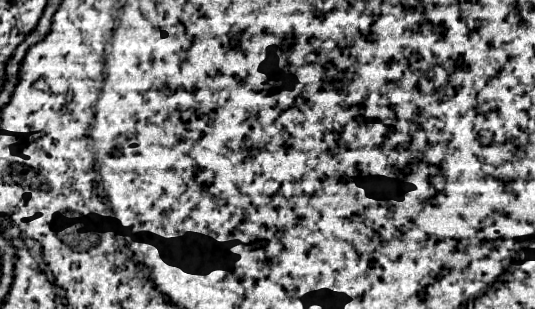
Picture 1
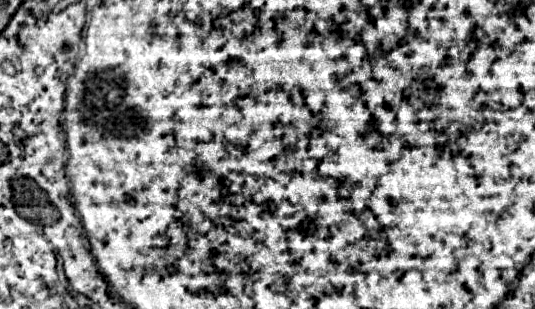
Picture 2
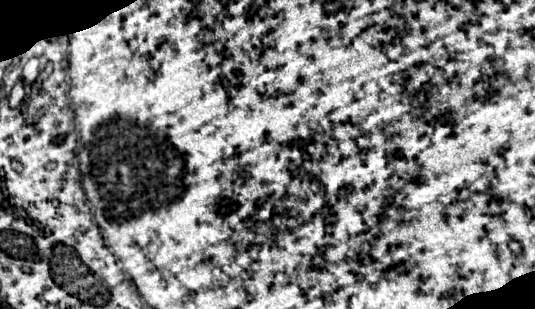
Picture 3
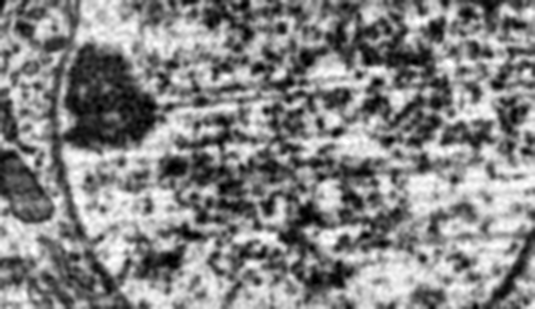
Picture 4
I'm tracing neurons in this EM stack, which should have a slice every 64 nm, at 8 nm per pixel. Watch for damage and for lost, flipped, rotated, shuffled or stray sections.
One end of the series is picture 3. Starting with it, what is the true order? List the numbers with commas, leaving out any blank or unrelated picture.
3, 4, 2, 1

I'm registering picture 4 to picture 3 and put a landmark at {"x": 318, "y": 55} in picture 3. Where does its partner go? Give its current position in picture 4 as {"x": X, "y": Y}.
{"x": 316, "y": 53}

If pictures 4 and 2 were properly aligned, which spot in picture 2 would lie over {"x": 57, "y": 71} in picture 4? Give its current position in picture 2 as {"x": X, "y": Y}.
{"x": 63, "y": 73}

